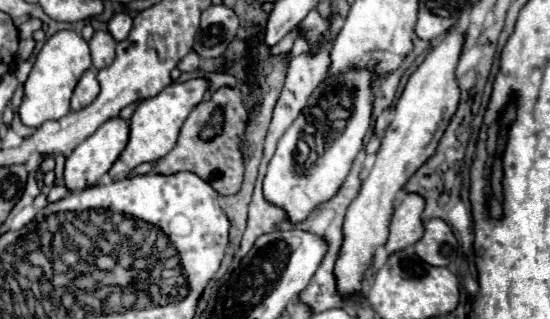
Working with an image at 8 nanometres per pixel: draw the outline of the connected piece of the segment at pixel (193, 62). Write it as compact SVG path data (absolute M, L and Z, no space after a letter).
M196 52L186 54L186 56L178 62L180 72L194 72L194 70L198 70L198 66L200 66L200 56L196 56Z

